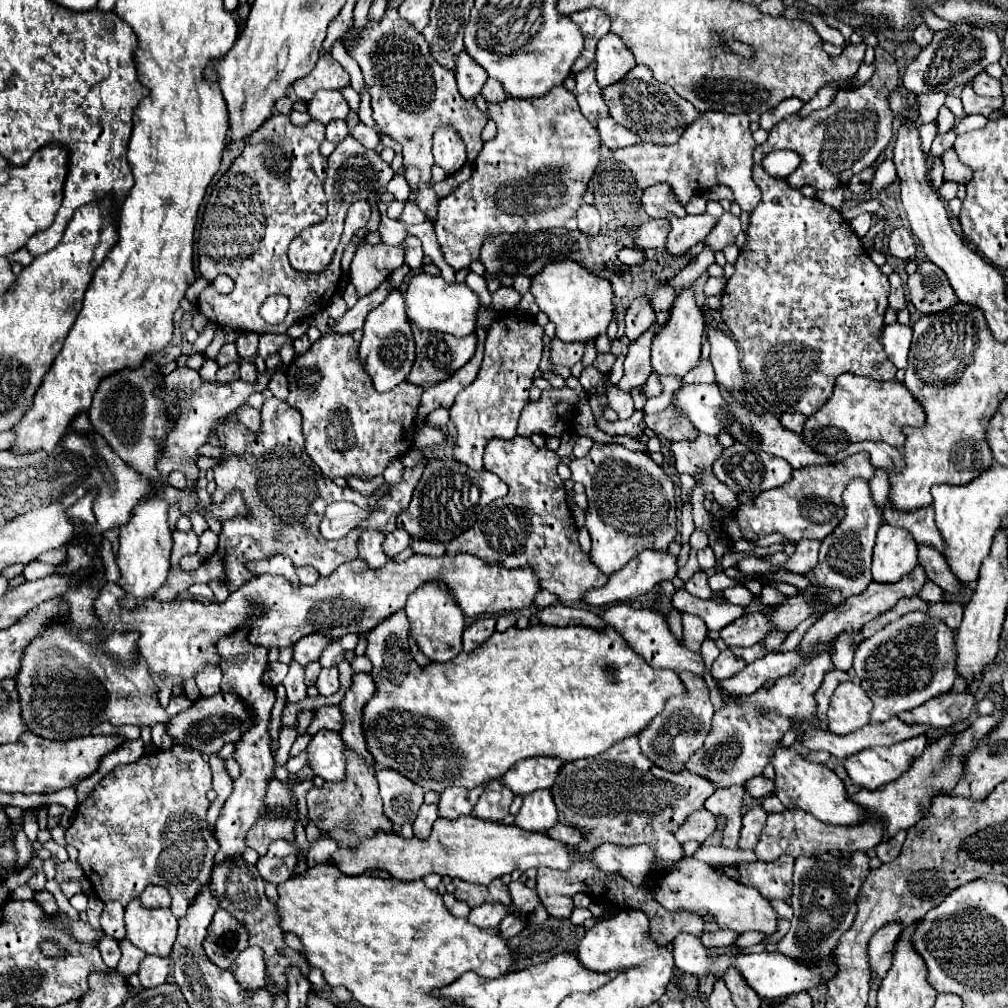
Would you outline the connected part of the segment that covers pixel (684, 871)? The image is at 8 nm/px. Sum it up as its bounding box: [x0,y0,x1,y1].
[590,843,778,935]

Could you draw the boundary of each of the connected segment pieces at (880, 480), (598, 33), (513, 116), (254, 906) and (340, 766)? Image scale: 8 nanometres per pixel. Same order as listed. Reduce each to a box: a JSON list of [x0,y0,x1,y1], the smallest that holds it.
[[870,469,890,511],[570,7,610,73],[434,85,600,271],[212,857,308,991],[308,731,346,781]]

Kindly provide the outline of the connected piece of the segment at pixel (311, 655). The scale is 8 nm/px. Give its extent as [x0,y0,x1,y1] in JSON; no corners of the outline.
[292,635,328,667]

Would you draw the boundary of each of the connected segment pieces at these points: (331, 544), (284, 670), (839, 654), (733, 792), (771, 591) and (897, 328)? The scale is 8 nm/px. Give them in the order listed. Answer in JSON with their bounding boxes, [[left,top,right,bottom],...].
[[156,397,428,601],[264,661,288,687],[832,631,862,671],[704,787,744,849],[760,583,787,605],[880,321,912,369]]

